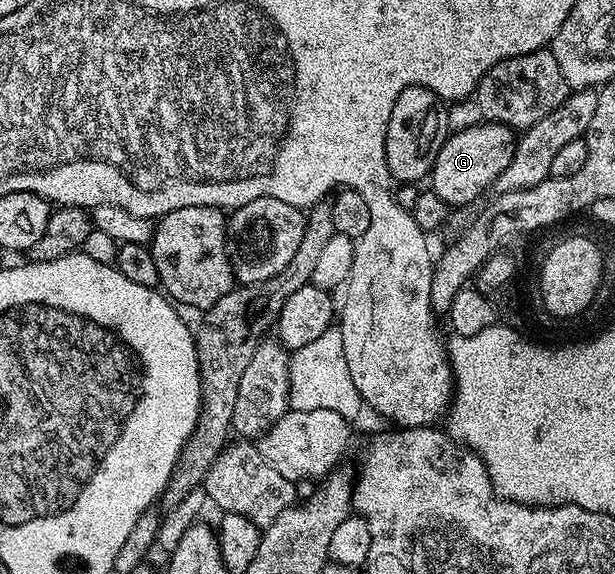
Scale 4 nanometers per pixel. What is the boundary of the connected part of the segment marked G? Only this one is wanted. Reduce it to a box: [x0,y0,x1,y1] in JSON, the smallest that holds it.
[430,121,517,209]

